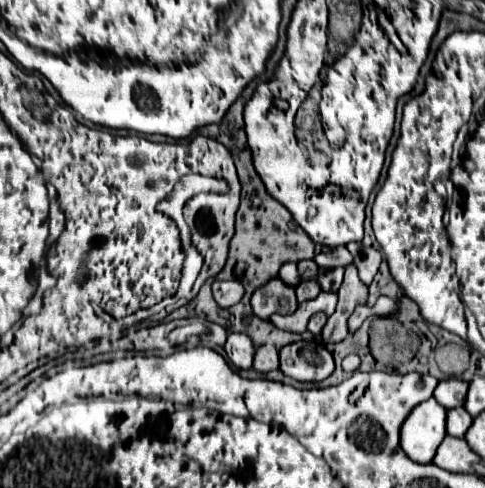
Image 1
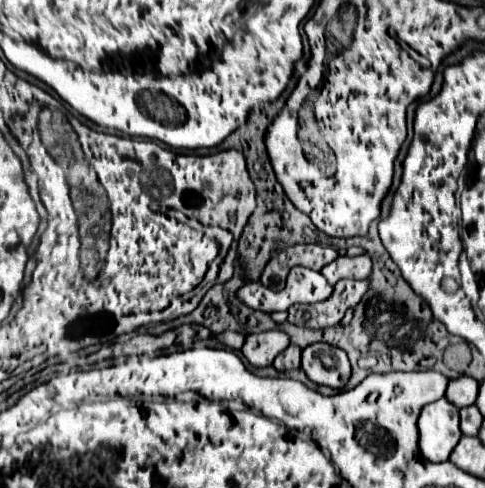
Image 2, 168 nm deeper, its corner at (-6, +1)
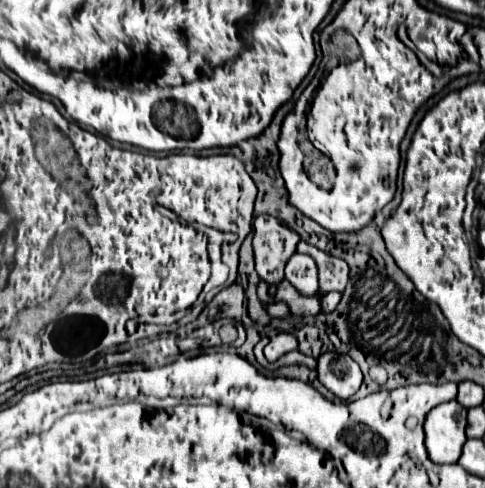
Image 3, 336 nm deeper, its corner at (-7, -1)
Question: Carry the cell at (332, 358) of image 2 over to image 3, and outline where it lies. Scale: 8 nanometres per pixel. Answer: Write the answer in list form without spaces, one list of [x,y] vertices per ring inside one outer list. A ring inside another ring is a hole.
[[[320,354],[316,372],[318,380],[340,400],[348,400],[362,384],[360,366],[348,354]]]

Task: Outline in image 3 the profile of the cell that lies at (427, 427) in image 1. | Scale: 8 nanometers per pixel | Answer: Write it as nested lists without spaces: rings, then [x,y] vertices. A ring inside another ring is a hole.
[[[456,400],[432,408],[424,422],[426,450],[434,464],[454,464],[466,442],[466,408]]]

